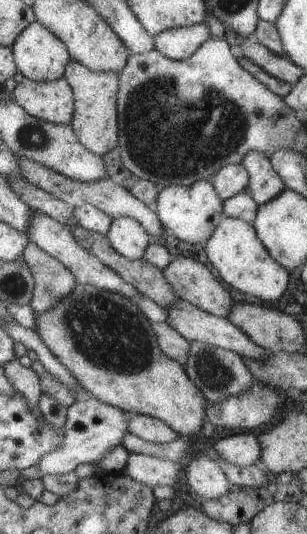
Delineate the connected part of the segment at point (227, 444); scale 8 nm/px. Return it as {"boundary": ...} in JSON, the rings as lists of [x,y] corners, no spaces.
{"boundary":[[[234,433],[217,440],[212,448],[227,464],[237,467],[259,465],[260,447],[254,433]]]}

